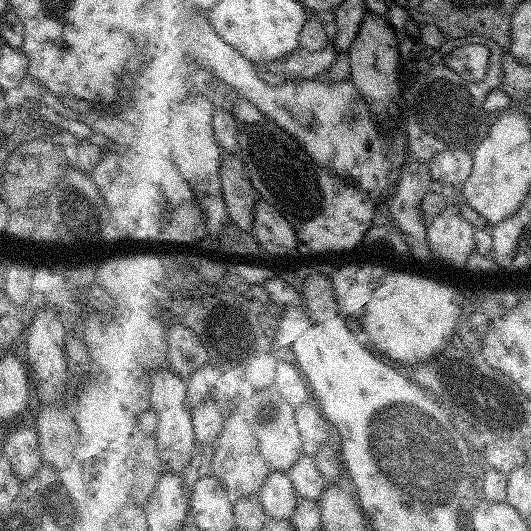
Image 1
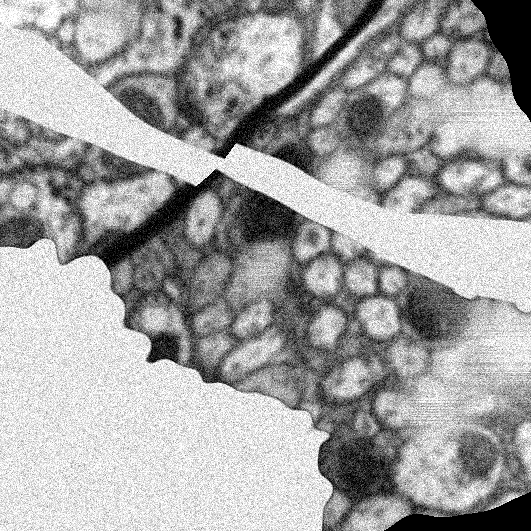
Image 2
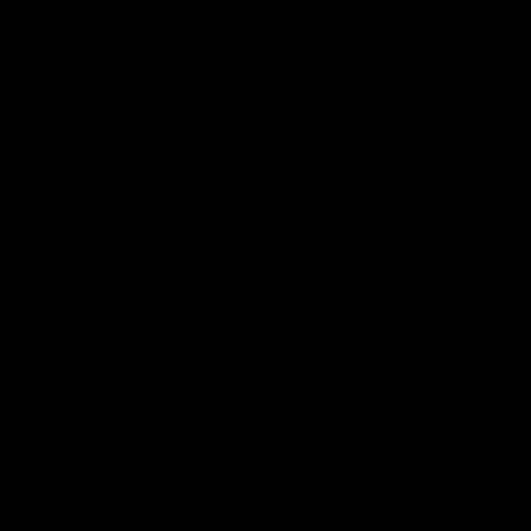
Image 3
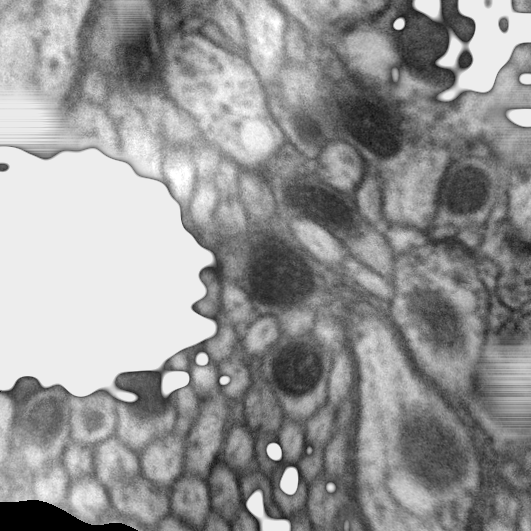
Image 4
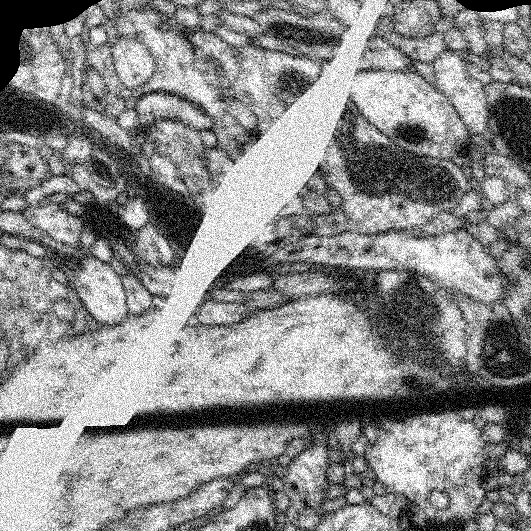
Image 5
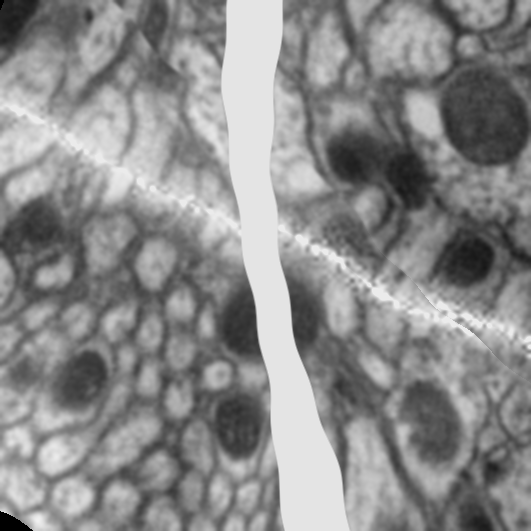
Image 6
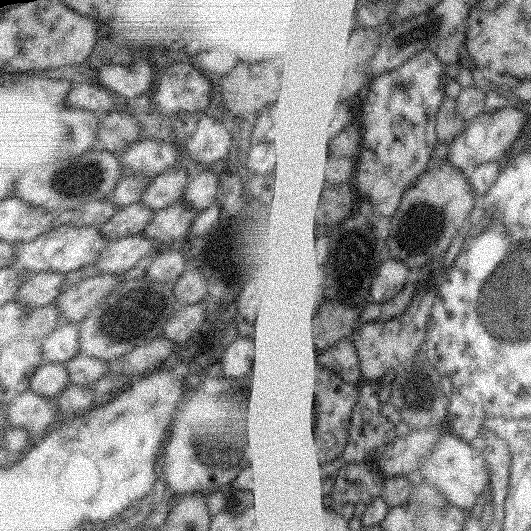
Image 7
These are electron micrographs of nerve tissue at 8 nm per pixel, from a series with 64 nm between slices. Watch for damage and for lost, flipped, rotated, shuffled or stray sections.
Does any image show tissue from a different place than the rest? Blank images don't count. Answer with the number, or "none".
5

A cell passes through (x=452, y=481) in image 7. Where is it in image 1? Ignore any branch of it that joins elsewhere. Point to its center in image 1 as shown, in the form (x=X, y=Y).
(x=504, y=166)

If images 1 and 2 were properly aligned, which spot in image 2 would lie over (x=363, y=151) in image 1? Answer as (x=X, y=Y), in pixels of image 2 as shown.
(x=38, y=221)

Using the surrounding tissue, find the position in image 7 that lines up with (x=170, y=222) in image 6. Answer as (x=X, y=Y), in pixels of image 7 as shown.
(x=229, y=123)

